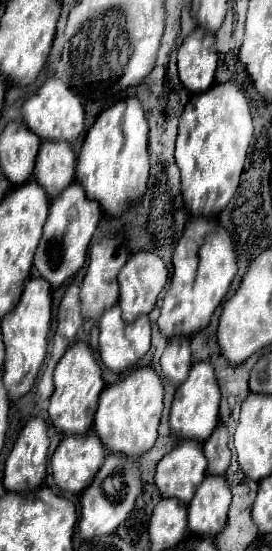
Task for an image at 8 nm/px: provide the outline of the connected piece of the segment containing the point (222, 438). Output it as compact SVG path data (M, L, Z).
M222 423L204 443L204 453L208 459L208 475L224 475L230 465L230 449L228 449L228 429Z

